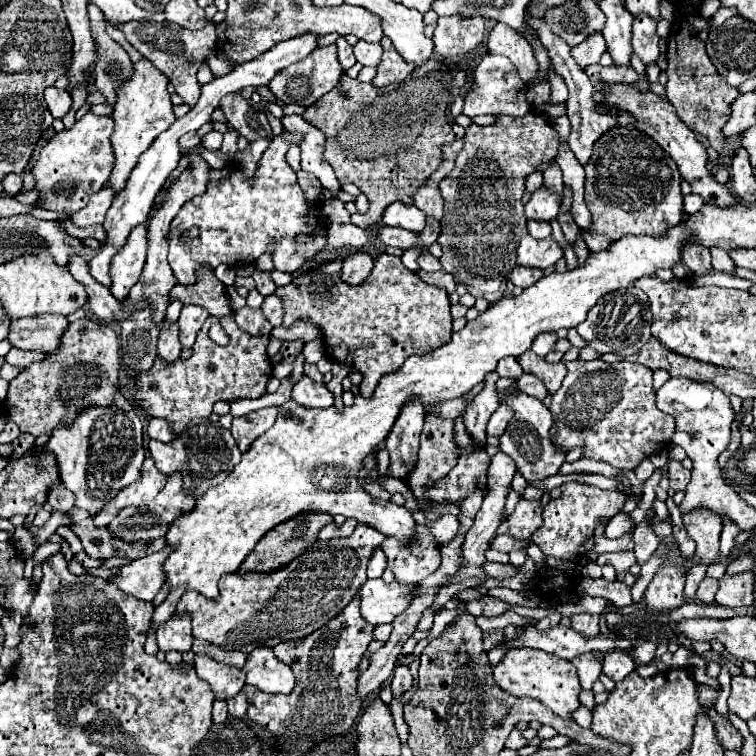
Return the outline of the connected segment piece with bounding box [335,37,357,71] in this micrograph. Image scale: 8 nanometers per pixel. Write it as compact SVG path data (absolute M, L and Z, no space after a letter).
M339 37L335 45L339 47L339 63L341 63L343 69L347 71L349 67L353 67L353 65L357 63L357 61L355 61L355 55L353 55L353 47L345 41L345 37Z

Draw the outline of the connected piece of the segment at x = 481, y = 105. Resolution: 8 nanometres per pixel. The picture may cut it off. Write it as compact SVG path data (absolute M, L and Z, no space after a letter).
M487 53L485 59L475 67L473 73L473 87L469 89L467 97L465 97L465 105L463 105L463 113L467 117L475 117L475 115L513 115L513 117L523 117L525 113L529 113L529 103L527 103L527 87L521 81L515 65L501 55L493 55Z

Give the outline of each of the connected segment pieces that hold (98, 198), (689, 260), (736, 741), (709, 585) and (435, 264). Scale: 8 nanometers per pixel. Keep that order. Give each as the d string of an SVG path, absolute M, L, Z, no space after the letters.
M105 185L99 193L95 193L95 195L89 199L89 203L87 203L81 211L77 211L77 213L73 215L73 223L79 225L79 227L103 223L105 213L107 213L107 209L111 207L113 197L115 197L113 189L109 189L109 185Z
M689 241L685 249L681 249L681 261L693 273L707 273L711 269L711 255L705 245L697 245L697 241Z
M709 709L711 719L715 721L715 729L717 729L717 739L725 749L741 749L741 733L727 721L723 719L715 709Z
M705 577L705 579L699 583L697 599L699 599L701 603L715 603L715 593L717 593L717 579Z
M421 253L421 255L417 257L417 263L419 263L419 267L421 267L423 271L441 271L441 269L443 269L441 263L439 263L439 259L435 259L431 253Z

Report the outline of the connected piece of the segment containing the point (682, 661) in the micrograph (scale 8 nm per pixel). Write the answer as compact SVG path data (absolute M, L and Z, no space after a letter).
M680 646L676 653L673 655L673 660L670 668L676 669L684 667L690 657L690 654L690 650L683 646Z

